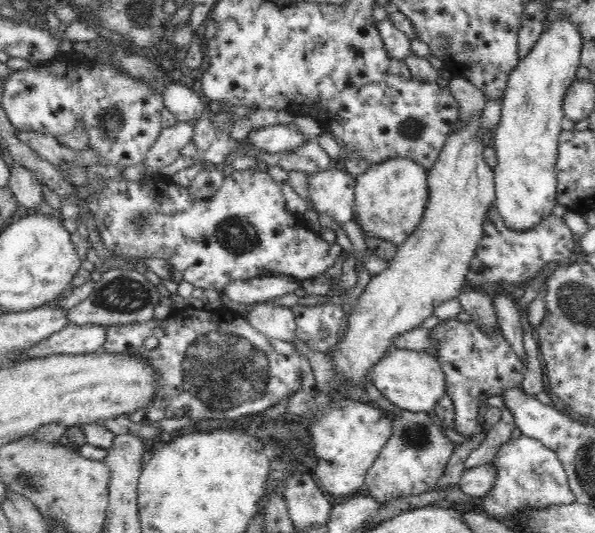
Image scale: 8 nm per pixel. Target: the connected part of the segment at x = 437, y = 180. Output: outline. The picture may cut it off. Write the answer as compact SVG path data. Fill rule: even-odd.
M481 116L449 133L437 160L427 170L429 194L419 226L400 244L387 268L370 278L353 306L344 339L329 348L335 371L342 380L349 380L350 388L366 388L372 366L395 350L392 340L435 316L437 306L458 298L466 285L470 262L483 238L485 216L496 199L494 172L483 158L483 140Z

